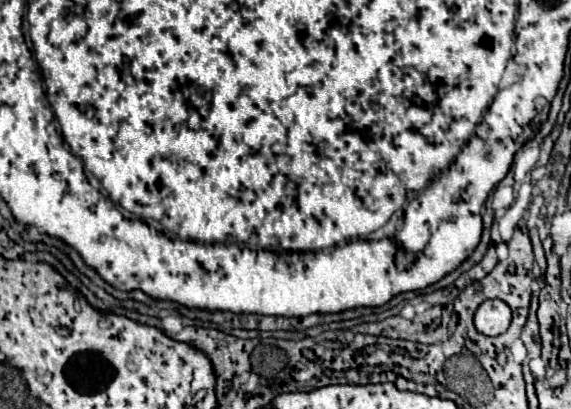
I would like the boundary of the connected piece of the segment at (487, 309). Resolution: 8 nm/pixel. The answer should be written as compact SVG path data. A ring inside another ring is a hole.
M488 299L488 301L484 301L478 307L476 315L474 315L476 329L480 333L484 333L484 335L490 335L490 337L502 335L508 329L510 321L512 321L512 311L500 299Z

